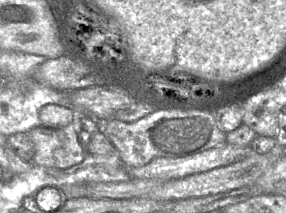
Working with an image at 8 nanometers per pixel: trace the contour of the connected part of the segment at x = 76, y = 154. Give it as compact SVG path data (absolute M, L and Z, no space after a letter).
M81 117L65 127L49 128L43 125L27 133L34 144L33 164L66 169L81 163L87 151L79 141Z

